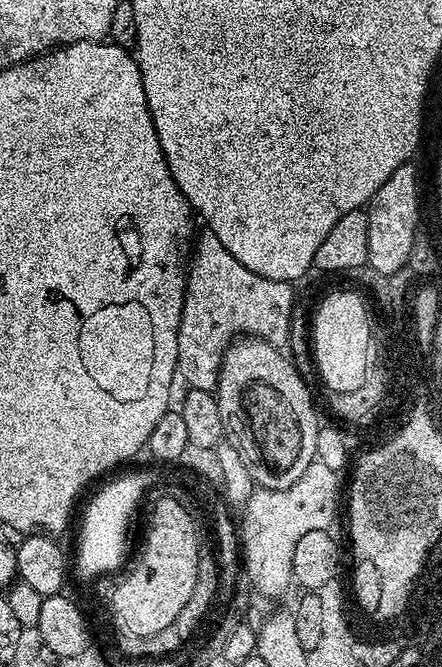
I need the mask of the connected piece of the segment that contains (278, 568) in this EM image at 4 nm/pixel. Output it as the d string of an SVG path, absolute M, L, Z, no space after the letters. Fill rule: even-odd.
M314 462L286 490L270 490L269 488L257 487L253 491L246 503L248 514L242 526L242 564L248 567L248 576L252 579L251 587L264 596L280 596L288 587L293 587L292 563L294 562L294 546L298 546L298 541L305 534L310 534L310 530L328 530L336 520L336 507L342 499L342 480L337 472L330 470L330 466Z

